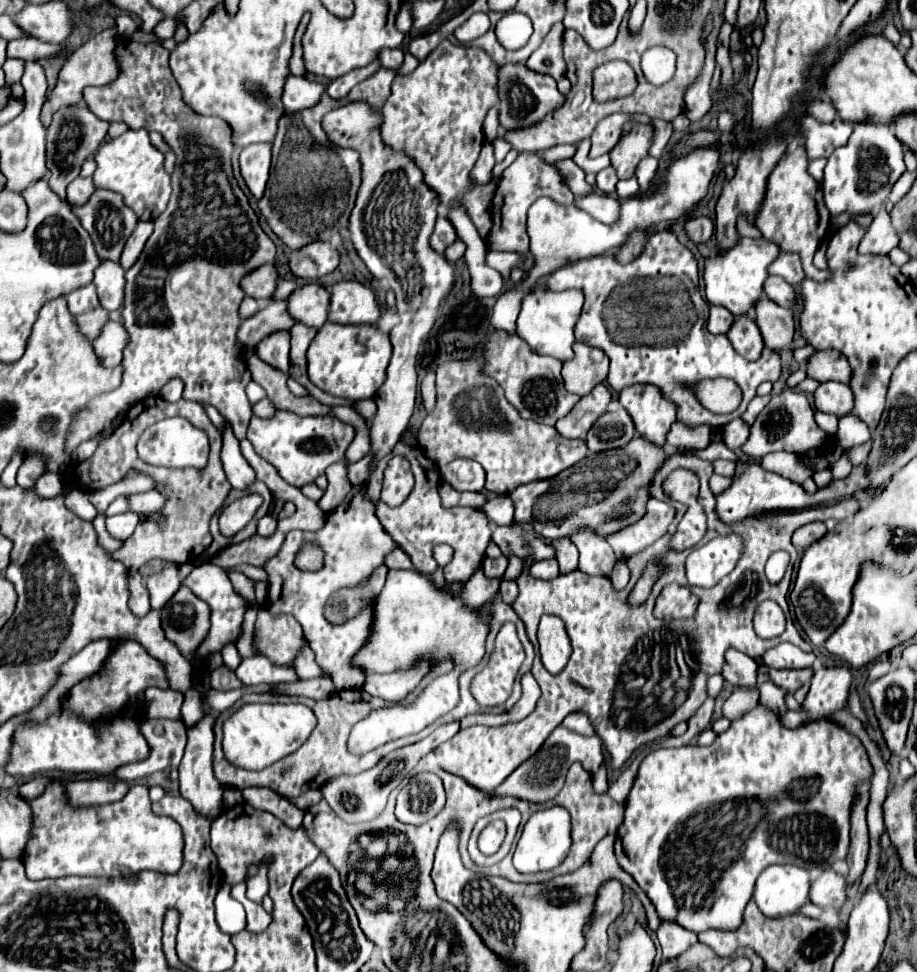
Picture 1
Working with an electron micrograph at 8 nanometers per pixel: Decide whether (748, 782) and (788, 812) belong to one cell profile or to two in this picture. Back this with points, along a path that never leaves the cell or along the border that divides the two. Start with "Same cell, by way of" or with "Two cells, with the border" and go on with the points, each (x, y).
Same cell, by way of (764, 801)

